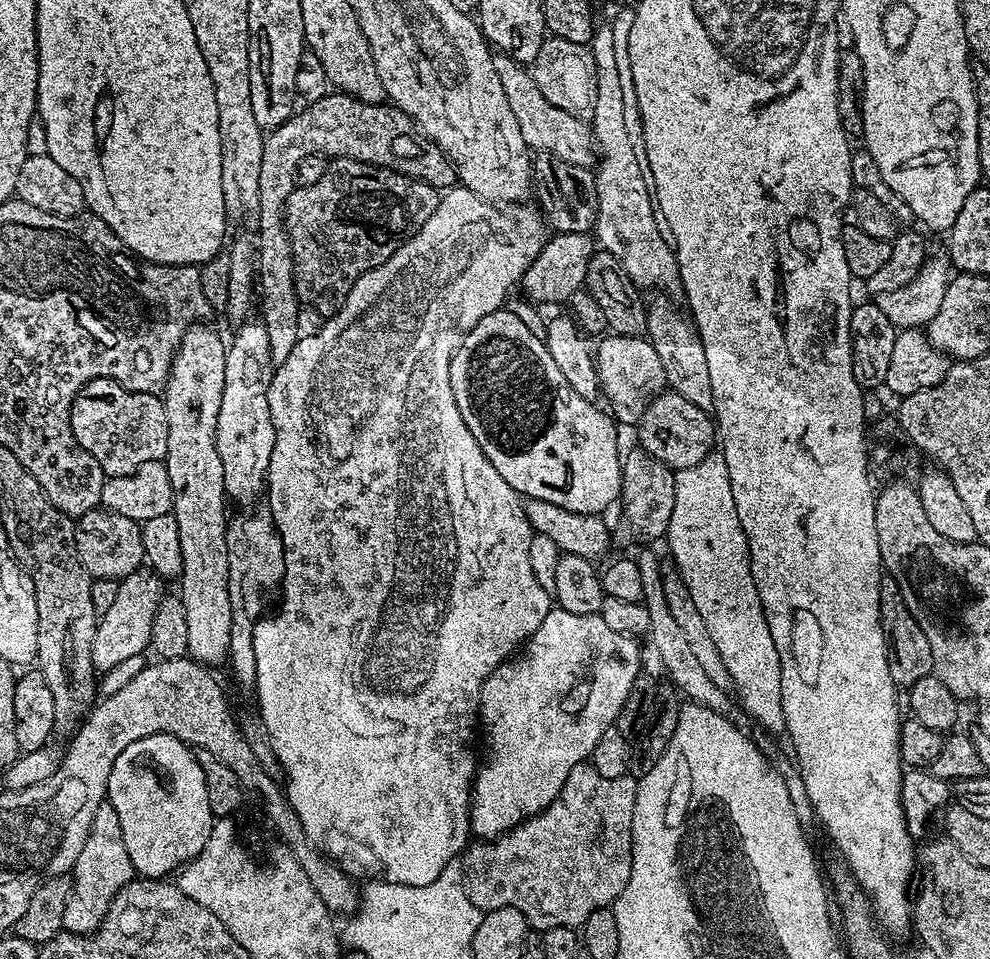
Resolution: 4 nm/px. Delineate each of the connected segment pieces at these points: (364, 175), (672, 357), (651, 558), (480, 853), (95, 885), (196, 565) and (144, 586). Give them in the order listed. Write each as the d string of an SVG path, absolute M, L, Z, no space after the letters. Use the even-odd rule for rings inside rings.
M345 156L328 160L328 168L313 184L300 184L284 203L284 225L294 258L296 297L301 305L325 314L338 311L350 294L354 282L370 270L382 266L408 241L409 235L422 227L426 218L436 212L441 193L434 186L421 180L363 164Z
M666 294L653 295L647 303L646 336L661 359L662 370L666 373L667 387L691 402L698 409L710 412L713 408L713 391L710 390L710 370L707 367L706 352L700 336L692 322L680 314L676 302Z
M642 546L637 554L634 554L634 559L638 570L641 571L642 592L643 592L643 604L647 608L647 613L650 614L650 628L648 631L648 638L652 640L652 646L663 666L663 668L669 673L669 678L674 682L675 686L686 696L693 704L700 704L708 707L710 710L722 715L731 717L733 715L732 710L736 707L735 701L731 700L730 694L718 688L711 680L709 680L705 671L703 671L701 665L699 665L697 659L691 652L685 638L679 629L675 619L668 610L668 603L666 602L666 595L664 594L661 561L658 562L658 558L655 552L650 549L653 547Z
M591 763L574 766L554 802L537 816L523 820L504 835L472 842L462 853L464 889L480 908L481 913L499 908L513 908L526 918L529 929L543 934L551 928L579 929L594 914L594 910L615 904L622 894L632 869L632 819L637 781L627 775L622 778L602 778Z
M105 802L98 806L70 875L72 895L66 902L66 914L62 914L64 931L89 936L104 921L117 894L134 879L130 854L126 854L126 838L122 838L122 822L118 822L118 810L112 804Z
M193 323L184 332L180 347L172 357L172 369L168 382L162 389L162 399L168 423L168 455L166 463L172 487L171 515L178 522L178 542L182 546L182 572L178 577L178 595L186 606L186 631L188 656L197 664L213 666L224 664L230 650L230 590L228 589L228 555L226 554L226 530L229 517L224 516L224 475L222 458L218 458L216 427L218 406L222 406L222 386L226 386L225 337L220 337L212 328L203 328L203 323Z
M142 566L133 574L120 580L117 597L108 610L101 613L91 650L93 669L100 674L109 672L126 658L143 655L151 645L154 614L166 595L163 577L147 566Z

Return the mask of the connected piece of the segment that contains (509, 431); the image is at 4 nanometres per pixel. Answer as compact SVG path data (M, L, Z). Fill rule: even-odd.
M502 307L494 314L486 314L478 326L468 331L450 362L450 390L454 390L462 422L470 426L470 434L482 446L482 454L494 462L494 470L521 497L552 502L578 514L604 514L612 503L620 500L622 453L616 442L616 427L595 408L593 401L570 390L570 382L554 366L554 358L550 358L543 339L532 333L531 326L518 313L508 311Z

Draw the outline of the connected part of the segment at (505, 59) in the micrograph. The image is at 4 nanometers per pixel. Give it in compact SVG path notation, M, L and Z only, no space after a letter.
M499 55L495 59L495 69L501 79L502 90L506 93L506 100L514 118L518 121L522 138L525 139L528 148L534 152L548 152L552 156L561 158L564 162L582 168L593 167L596 162L594 138L591 125L585 119L574 115L568 115L564 110L550 105L550 102L542 95L534 82L531 71L520 65L508 56Z

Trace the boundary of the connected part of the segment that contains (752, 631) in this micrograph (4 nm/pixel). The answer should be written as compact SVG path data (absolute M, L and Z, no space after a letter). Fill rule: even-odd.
M713 450L708 453L706 458L702 458L702 462L698 462L698 466L690 466L689 468L679 469L675 473L676 481L674 482L674 514L670 514L670 526L666 543L672 551L674 565L677 571L684 568L684 572L680 575L684 580L686 587L689 588L690 596L694 600L694 606L698 608L702 619L706 622L706 627L710 632L711 638L714 640L714 646L717 647L722 661L726 664L726 669L730 672L730 678L734 685L735 691L740 691L739 703L744 703L744 708L757 720L760 724L765 724L772 732L780 732L784 726L784 715L782 714L782 674L780 673L780 663L778 662L778 650L774 646L774 638L770 638L770 626L766 622L766 614L762 610L762 602L758 598L758 590L754 586L754 578L750 570L750 558L748 557L748 543L746 542L746 534L742 530L742 522L738 522L738 506L734 506L734 490L730 490L730 470L726 470L726 462L723 455L719 451ZM688 500L692 500L692 508L688 508L688 520L684 520L684 528L680 528L680 508L684 508L684 504L688 504Z

